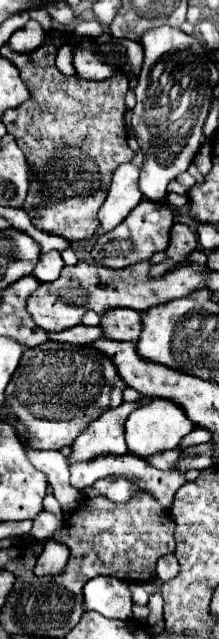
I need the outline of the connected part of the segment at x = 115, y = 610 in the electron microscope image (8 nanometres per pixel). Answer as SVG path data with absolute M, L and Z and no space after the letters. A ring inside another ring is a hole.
M97 576L83 586L85 610L95 610L107 618L133 619L133 599L129 584L113 576ZM127 612L127 614L121 614Z

